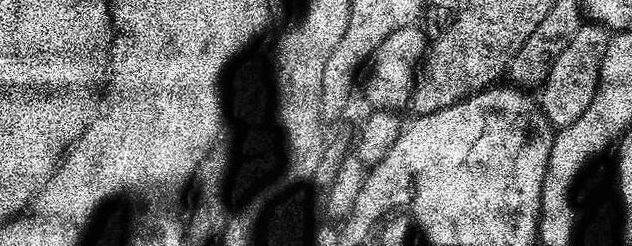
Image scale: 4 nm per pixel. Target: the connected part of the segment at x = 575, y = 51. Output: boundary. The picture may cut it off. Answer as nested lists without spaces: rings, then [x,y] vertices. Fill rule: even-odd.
[[[584,21],[580,23],[569,45],[561,49],[557,61],[553,61],[553,69],[549,69],[549,77],[537,95],[537,102],[543,108],[543,116],[552,128],[573,125],[573,121],[577,121],[577,117],[581,117],[581,113],[589,109],[589,101],[593,101],[599,84],[601,49],[607,46],[608,38],[609,32],[606,27],[599,23]]]

